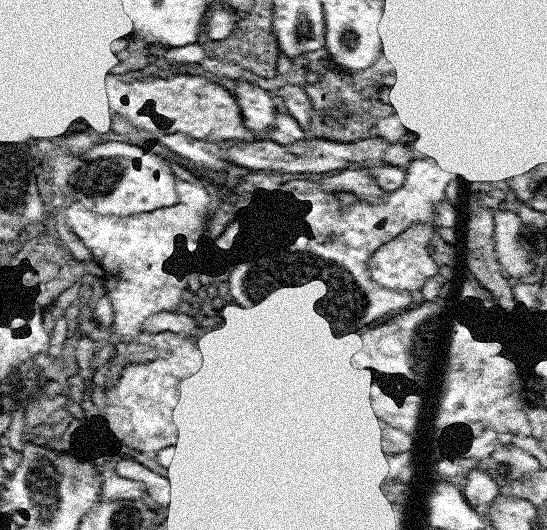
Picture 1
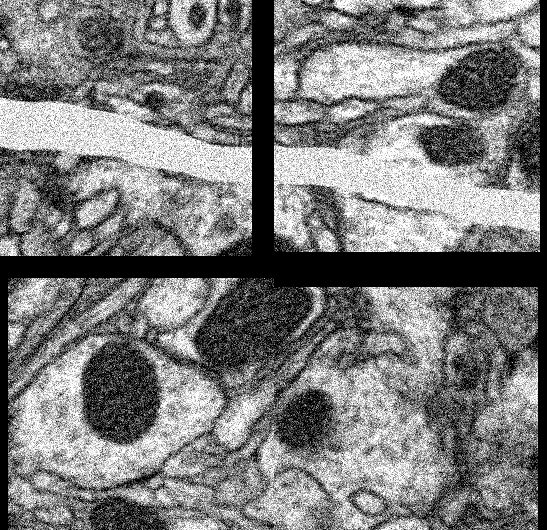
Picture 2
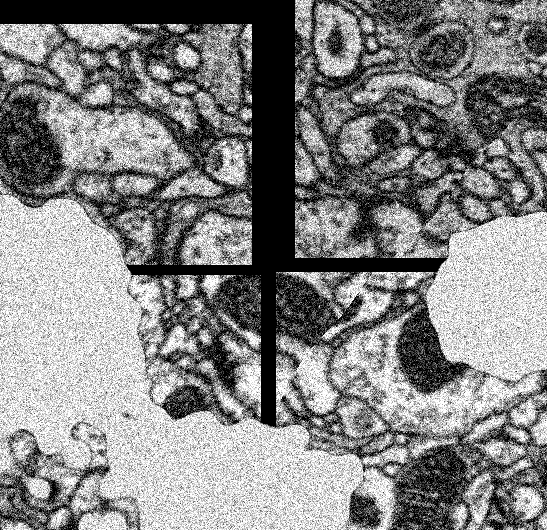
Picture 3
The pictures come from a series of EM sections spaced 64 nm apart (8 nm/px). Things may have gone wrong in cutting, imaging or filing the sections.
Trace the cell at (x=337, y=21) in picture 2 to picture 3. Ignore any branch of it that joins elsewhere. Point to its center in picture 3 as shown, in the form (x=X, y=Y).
(x=180, y=87)

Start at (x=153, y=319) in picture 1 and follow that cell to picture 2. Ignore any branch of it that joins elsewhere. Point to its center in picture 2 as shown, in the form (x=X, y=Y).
(x=371, y=344)

